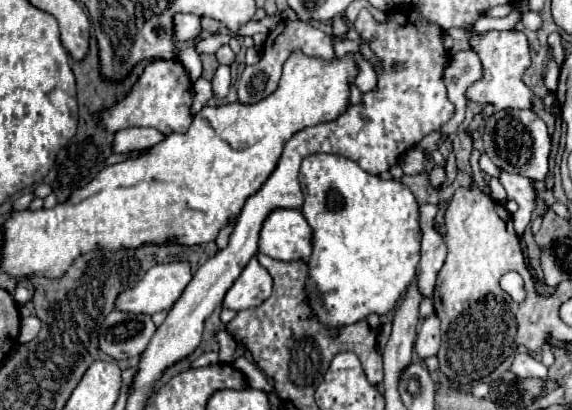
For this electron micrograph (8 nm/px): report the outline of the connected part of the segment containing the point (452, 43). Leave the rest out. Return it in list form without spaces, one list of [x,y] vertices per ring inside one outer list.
[[[447,29],[443,33],[443,45],[445,45],[445,51],[449,55],[457,53],[457,51],[465,51],[469,47],[469,35],[467,31],[461,31],[461,29]]]

